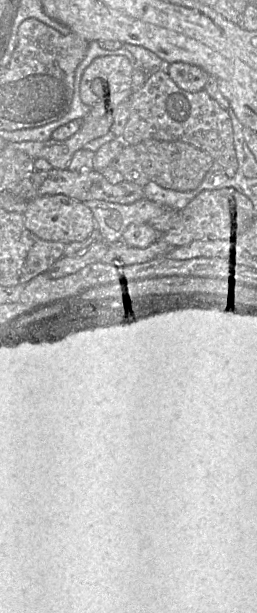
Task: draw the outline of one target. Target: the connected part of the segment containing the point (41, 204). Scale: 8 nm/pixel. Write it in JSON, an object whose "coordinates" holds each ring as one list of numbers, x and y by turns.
{"coordinates":[[63,194,36,197,27,202,23,213,25,227,36,236,47,241,69,244,88,238,96,229,92,210,82,202]]}

